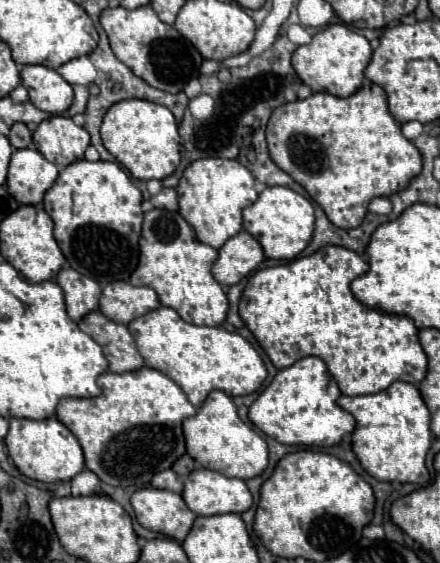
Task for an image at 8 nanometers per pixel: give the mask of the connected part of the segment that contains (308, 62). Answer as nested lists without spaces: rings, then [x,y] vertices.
[[[331,24],[325,30],[317,32],[307,46],[299,46],[293,52],[293,68],[297,76],[307,84],[313,92],[329,92],[333,96],[345,98],[355,94],[355,90],[361,88],[363,72],[371,60],[373,48],[369,40],[353,30],[349,30],[345,24]]]

